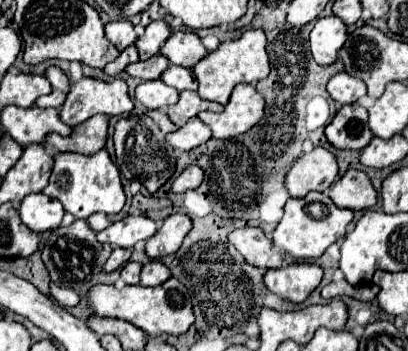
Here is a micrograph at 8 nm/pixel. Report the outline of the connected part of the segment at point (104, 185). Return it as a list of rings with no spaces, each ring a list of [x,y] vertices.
[[[106,149],[92,157],[84,157],[78,153],[56,153],[50,183],[44,187],[42,193],[52,199],[58,199],[64,205],[64,211],[72,213],[76,219],[88,219],[94,213],[120,213],[124,207],[120,171],[110,161]]]

